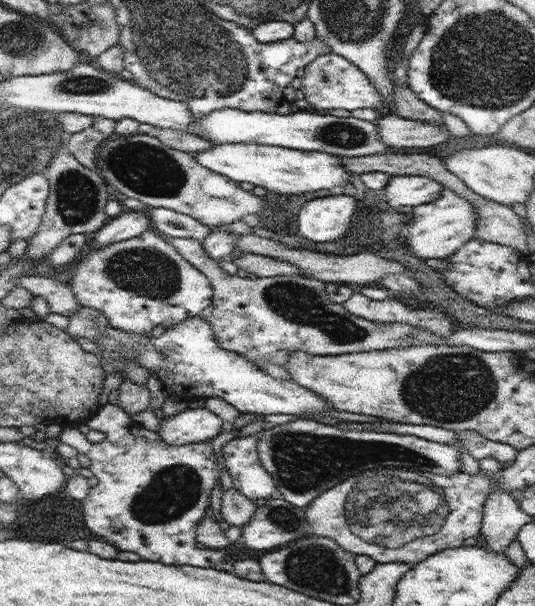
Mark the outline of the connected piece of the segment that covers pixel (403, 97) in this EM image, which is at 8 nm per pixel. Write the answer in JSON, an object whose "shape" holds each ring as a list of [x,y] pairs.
{"shape":[[[392,82],[392,106],[394,106],[394,114],[402,116],[406,120],[420,120],[420,122],[434,122],[444,126],[442,114],[436,108],[428,108],[428,104],[424,104],[420,98],[416,98],[410,88],[398,88]]]}

